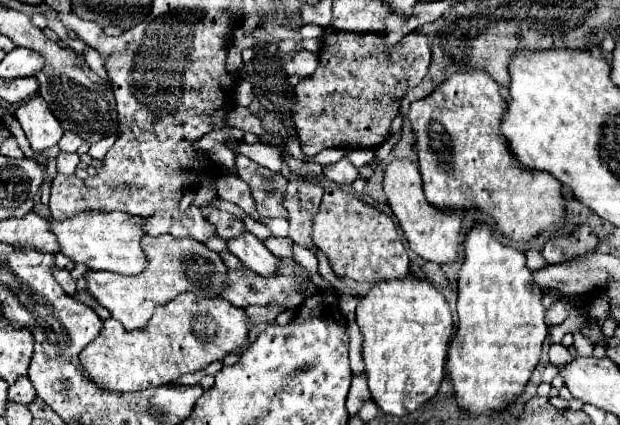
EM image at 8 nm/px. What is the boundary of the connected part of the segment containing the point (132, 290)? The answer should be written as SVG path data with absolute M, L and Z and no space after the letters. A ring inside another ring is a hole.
M169 235L161 237L143 237L143 249L149 257L149 265L145 273L137 277L125 277L117 273L103 273L103 271L89 271L87 273L87 291L109 309L111 317L121 321L127 331L145 329L149 323L155 307L169 303L179 293L195 293L197 297L219 297L227 283L227 265L219 253L207 249L199 241L191 239L175 239Z

